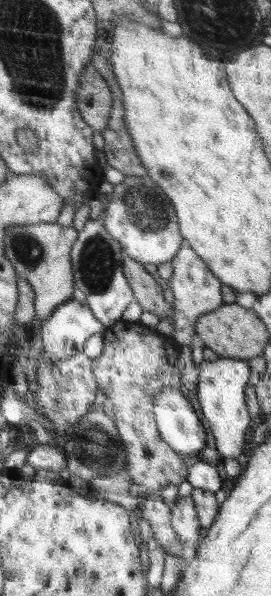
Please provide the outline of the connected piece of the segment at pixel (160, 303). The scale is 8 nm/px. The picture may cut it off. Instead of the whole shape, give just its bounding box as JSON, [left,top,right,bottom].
[122,255,173,321]

